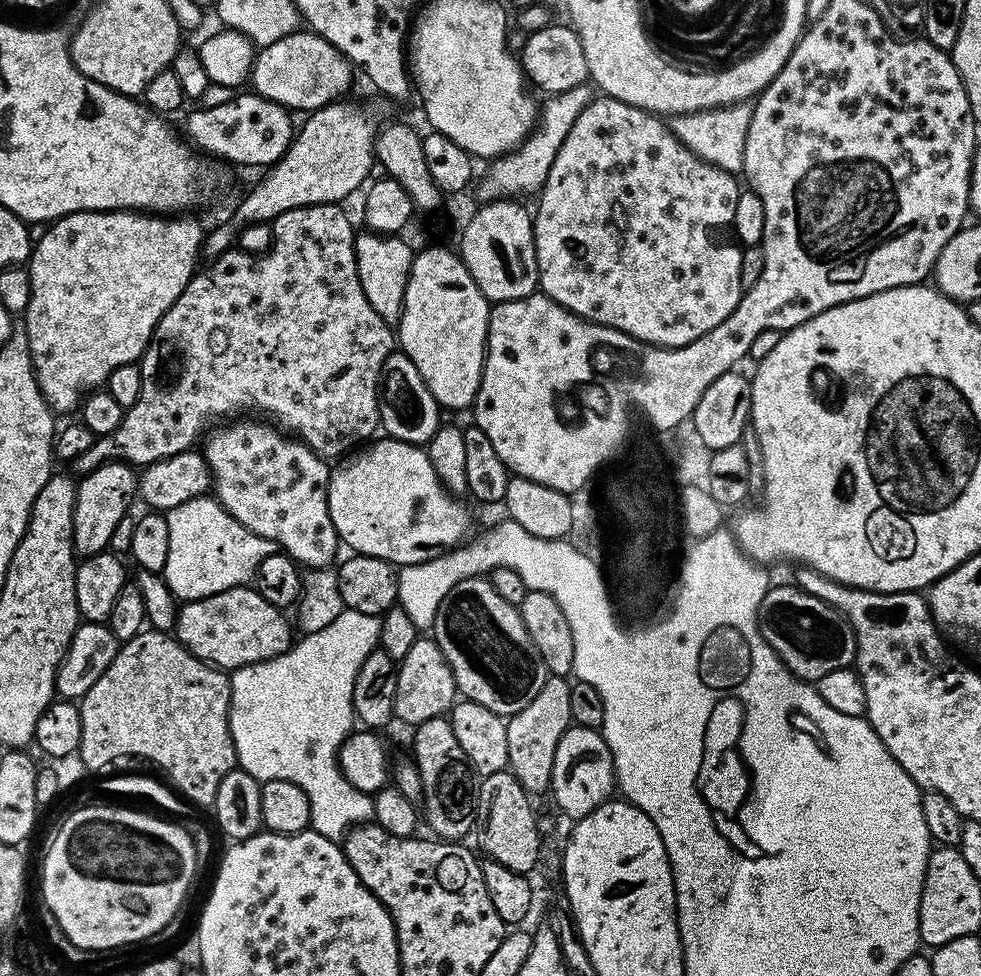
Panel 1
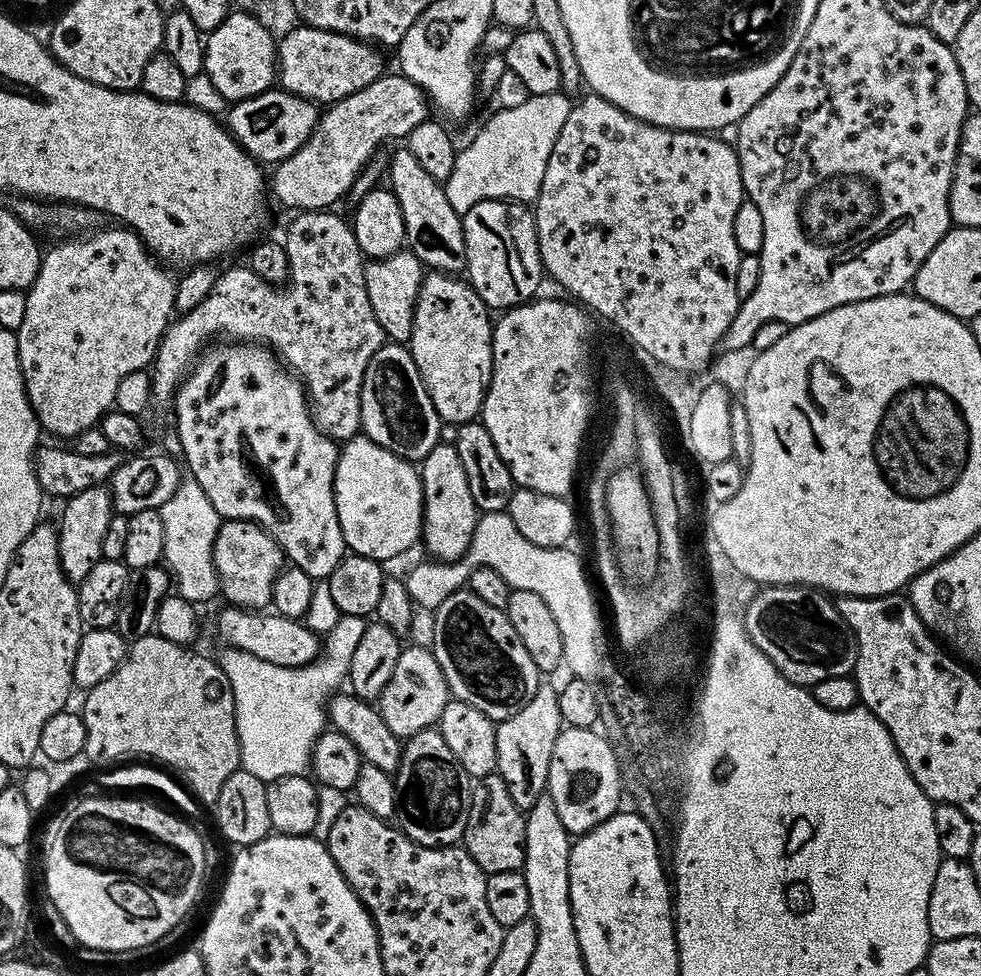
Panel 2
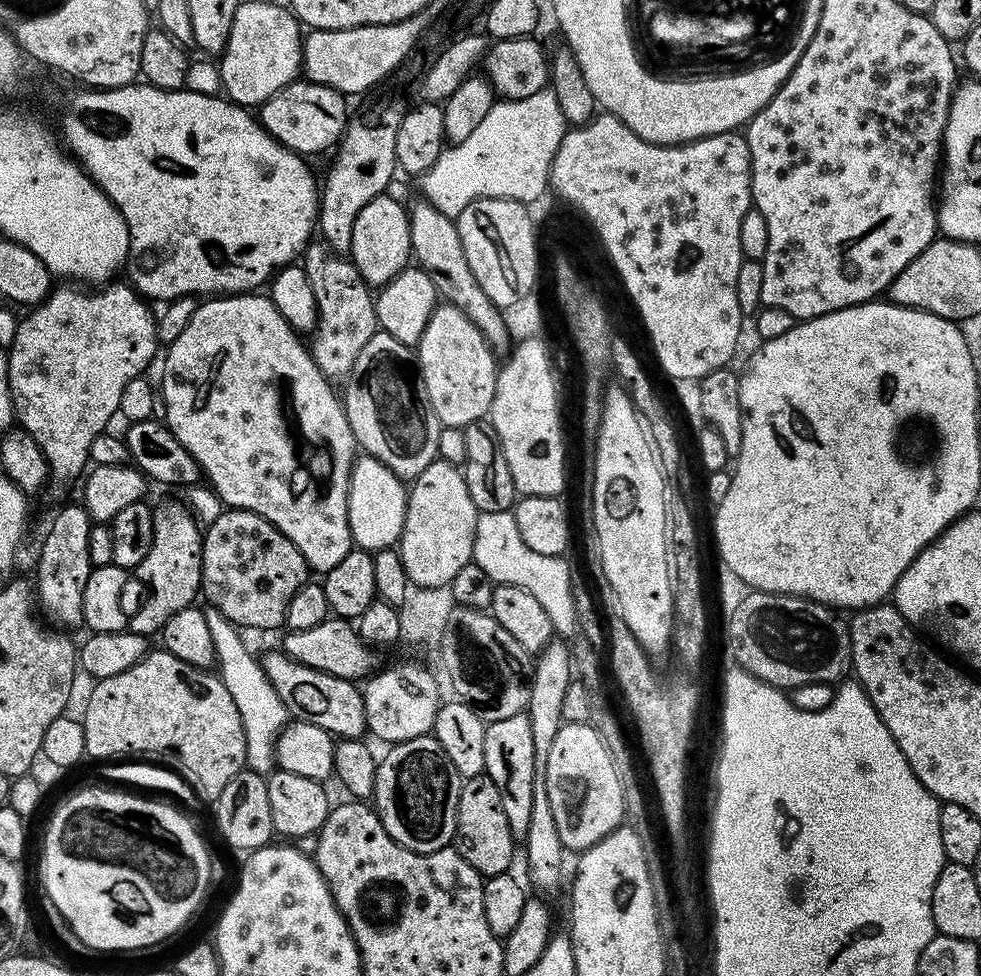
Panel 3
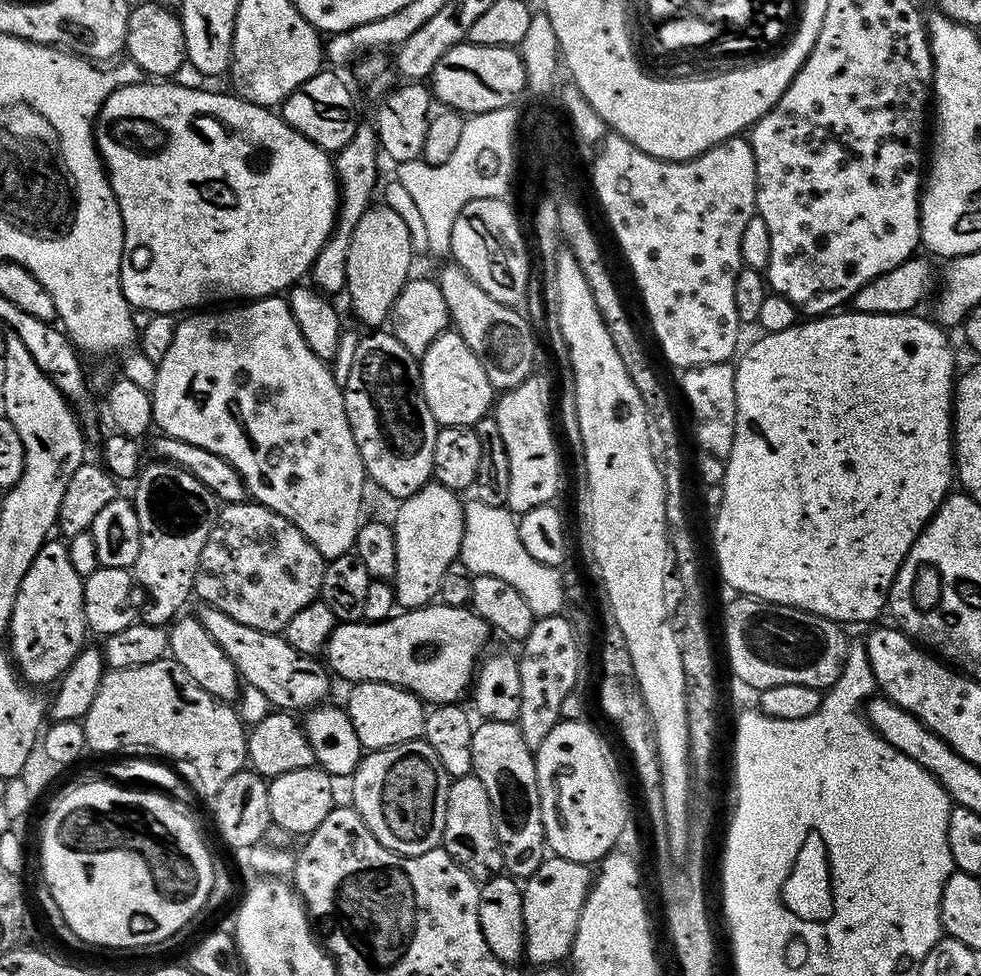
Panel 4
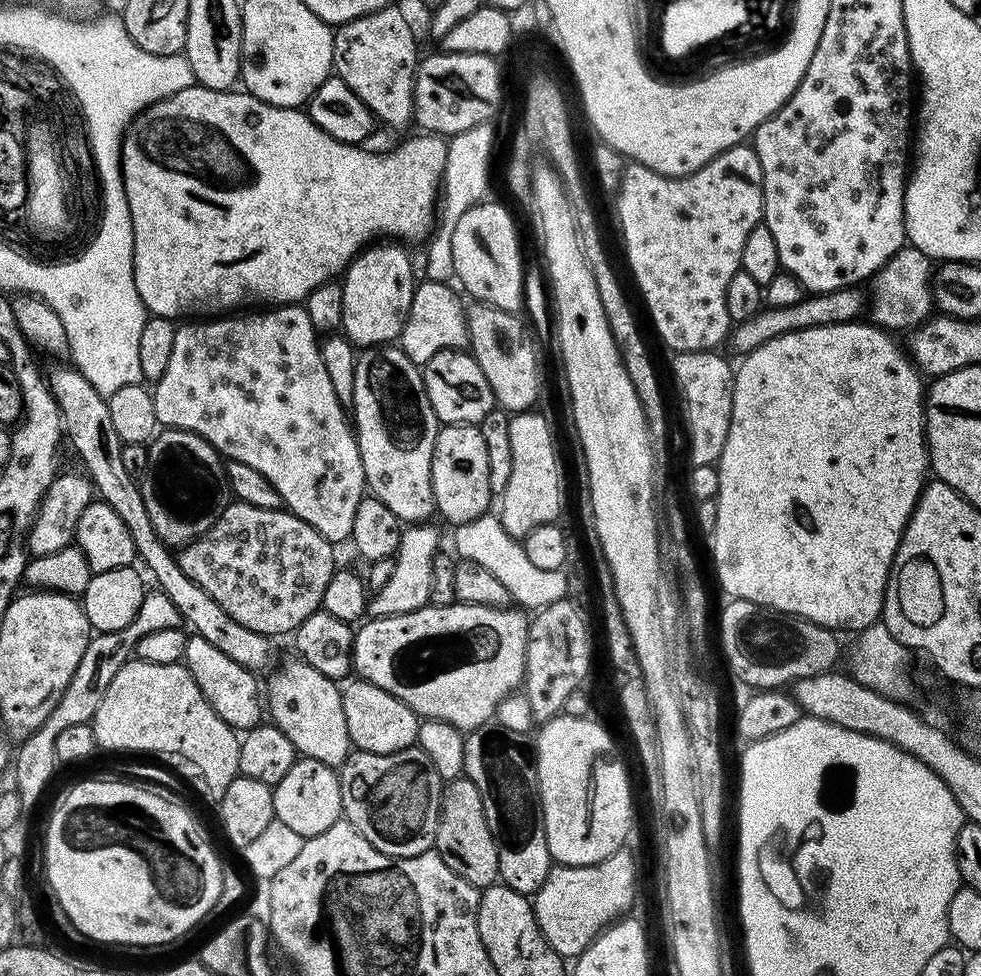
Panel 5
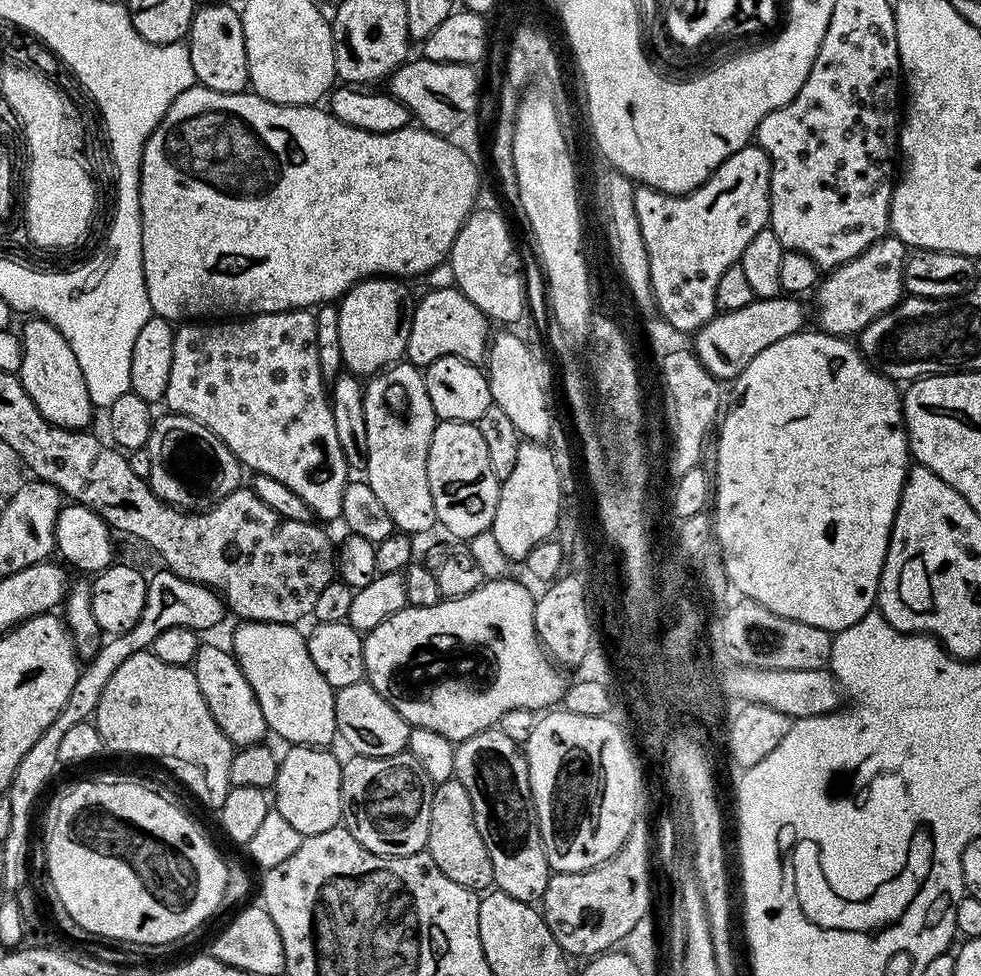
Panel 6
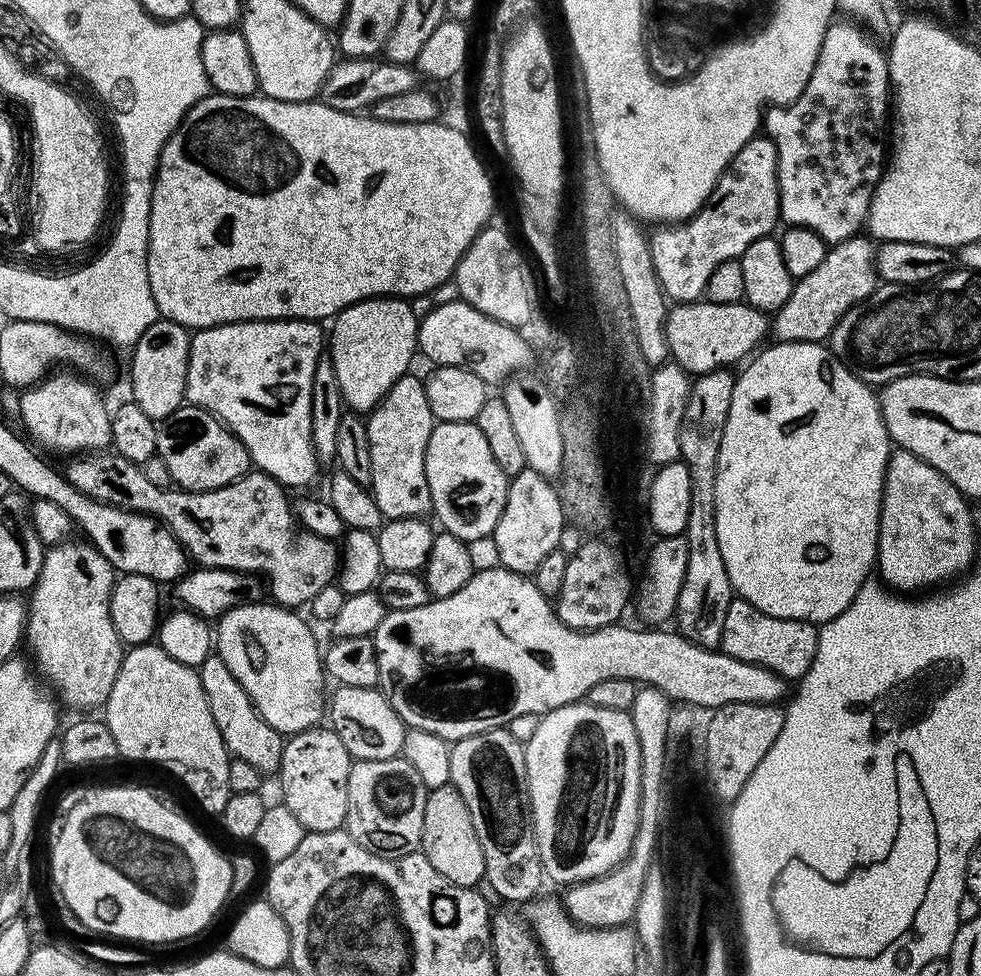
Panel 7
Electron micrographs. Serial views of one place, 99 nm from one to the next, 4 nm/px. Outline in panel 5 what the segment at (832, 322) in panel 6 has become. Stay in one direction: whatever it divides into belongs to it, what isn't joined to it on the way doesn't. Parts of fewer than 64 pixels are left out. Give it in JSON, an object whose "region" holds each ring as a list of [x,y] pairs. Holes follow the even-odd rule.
{"region":[[[905,246],[882,265],[870,281],[870,320],[877,328],[915,330],[933,315],[934,261],[922,250]]]}

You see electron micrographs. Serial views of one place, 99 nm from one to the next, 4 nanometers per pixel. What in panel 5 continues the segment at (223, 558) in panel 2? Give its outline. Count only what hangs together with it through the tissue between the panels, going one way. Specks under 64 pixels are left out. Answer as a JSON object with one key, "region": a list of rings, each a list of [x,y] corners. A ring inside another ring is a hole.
{"region":[[[230,502],[222,510],[222,514],[214,522],[214,526],[210,526],[210,530],[205,536],[198,536],[196,539],[185,544],[178,552],[178,563],[182,574],[186,574],[186,578],[190,578],[190,582],[194,582],[198,586],[202,586],[202,590],[206,590],[206,594],[210,598],[214,598],[214,602],[218,602],[218,606],[222,606],[222,610],[229,616],[234,618],[241,626],[246,626],[255,634],[276,638],[276,636],[284,636],[295,633],[298,626],[302,626],[302,622],[306,622],[306,618],[310,618],[310,614],[321,611],[324,603],[324,595],[326,594],[326,586],[330,583],[330,578],[336,573],[338,561],[336,561],[336,552],[333,541],[322,538],[322,534],[318,534],[318,530],[314,530],[314,526],[310,526],[306,522],[302,522],[302,518],[298,518],[294,513],[279,508],[259,508],[258,506],[250,506],[249,504],[241,504],[239,502]]]}

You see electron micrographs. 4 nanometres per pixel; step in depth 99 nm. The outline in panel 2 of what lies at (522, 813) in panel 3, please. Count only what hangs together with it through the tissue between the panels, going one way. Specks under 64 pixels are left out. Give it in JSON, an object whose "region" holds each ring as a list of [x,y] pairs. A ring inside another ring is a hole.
{"region":[[[548,682],[541,683],[539,690],[534,694],[534,698],[530,698],[530,702],[526,706],[522,706],[522,710],[518,710],[518,714],[514,714],[510,718],[499,721],[496,726],[496,745],[498,746],[498,758],[496,759],[496,772],[506,782],[506,787],[510,790],[510,798],[514,798],[514,802],[522,810],[527,810],[530,806],[534,806],[534,802],[538,802],[538,798],[545,795],[548,786],[548,771],[550,770],[550,758],[554,754],[554,742],[558,738],[558,734],[562,730],[562,721],[560,719],[560,711],[558,710],[558,691],[555,687],[551,688]]]}

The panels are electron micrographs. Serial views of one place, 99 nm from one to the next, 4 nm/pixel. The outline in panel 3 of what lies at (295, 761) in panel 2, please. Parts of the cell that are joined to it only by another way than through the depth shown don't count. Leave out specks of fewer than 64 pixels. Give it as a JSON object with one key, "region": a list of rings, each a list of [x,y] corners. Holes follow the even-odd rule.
{"region":[[[209,607],[204,617],[206,626],[210,626],[210,638],[214,638],[215,667],[218,669],[219,678],[226,686],[226,690],[230,690],[230,698],[234,698],[234,706],[238,706],[238,714],[242,714],[248,755],[247,767],[261,774],[271,773],[274,768],[276,739],[280,737],[280,731],[290,720],[288,710],[268,680],[261,661],[256,656],[252,657],[251,650],[244,645],[244,640],[240,637],[243,635],[236,625],[226,620],[214,607]]]}

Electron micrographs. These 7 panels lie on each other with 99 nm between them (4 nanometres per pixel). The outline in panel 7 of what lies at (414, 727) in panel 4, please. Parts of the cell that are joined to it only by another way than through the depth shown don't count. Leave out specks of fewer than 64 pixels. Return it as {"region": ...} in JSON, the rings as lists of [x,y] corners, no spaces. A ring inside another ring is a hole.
{"region":[[[343,686],[335,689],[337,692],[330,696],[330,703],[326,708],[326,716],[330,721],[330,727],[336,731],[338,738],[342,738],[346,750],[352,755],[353,761],[357,760],[381,760],[382,758],[394,758],[400,755],[406,725],[404,719],[393,710],[384,693],[376,688],[346,688]]]}

